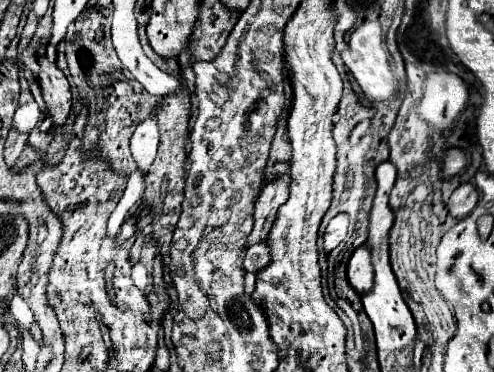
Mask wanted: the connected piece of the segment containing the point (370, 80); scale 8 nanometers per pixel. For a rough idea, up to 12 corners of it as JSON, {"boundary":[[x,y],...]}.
{"boundary":[[378,22],[352,32],[342,60],[372,102],[398,84]]}

